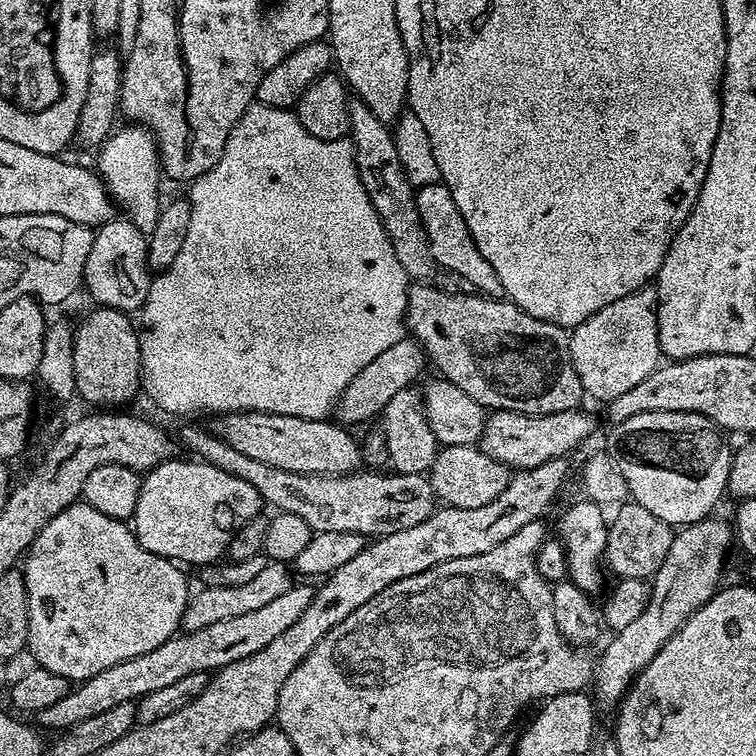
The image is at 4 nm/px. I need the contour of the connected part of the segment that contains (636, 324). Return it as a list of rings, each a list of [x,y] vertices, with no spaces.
[[[645,286],[626,294],[626,298],[618,298],[618,302],[602,306],[602,310],[586,318],[586,322],[571,329],[568,353],[589,397],[607,402],[622,398],[626,390],[638,386],[642,378],[649,376],[662,363],[656,321],[655,287]]]

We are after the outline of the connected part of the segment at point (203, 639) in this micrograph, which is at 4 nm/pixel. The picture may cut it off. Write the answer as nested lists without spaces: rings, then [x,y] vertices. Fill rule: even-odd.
[[[308,582],[300,583],[304,584],[293,583],[286,594],[274,598],[274,602],[269,602],[267,606],[261,606],[250,614],[241,614],[239,618],[225,618],[223,622],[202,626],[202,630],[177,634],[162,642],[162,646],[154,646],[154,650],[138,654],[138,658],[118,662],[118,666],[110,666],[110,670],[94,674],[94,678],[73,687],[66,698],[54,702],[54,706],[35,713],[35,723],[41,729],[72,730],[78,722],[94,718],[94,714],[106,714],[106,710],[119,706],[121,702],[138,702],[146,694],[154,694],[154,690],[162,690],[165,686],[178,682],[178,678],[186,678],[186,674],[214,674],[218,669],[230,666],[230,662],[238,662],[242,658],[250,658],[250,654],[258,654],[262,646],[274,642],[278,634],[294,626],[294,622],[302,618],[306,606],[310,606],[313,585],[308,585],[311,584]]]

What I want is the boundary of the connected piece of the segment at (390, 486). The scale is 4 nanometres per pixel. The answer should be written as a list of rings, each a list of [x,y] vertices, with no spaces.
[[[188,422],[181,430],[178,440],[181,445],[189,448],[191,455],[197,461],[214,466],[218,470],[226,470],[226,474],[234,474],[242,478],[242,482],[250,482],[254,490],[258,490],[261,501],[268,504],[276,512],[298,514],[304,519],[306,526],[310,526],[313,533],[342,530],[353,532],[365,538],[375,538],[394,534],[398,530],[407,530],[410,526],[418,526],[418,522],[426,522],[430,514],[437,507],[438,501],[432,491],[432,481],[424,474],[402,474],[395,470],[357,470],[346,476],[323,476],[322,474],[294,474],[290,470],[278,470],[278,466],[266,466],[266,462],[258,462],[254,458],[246,458],[246,454],[238,454],[234,446],[230,446],[219,436],[199,428],[196,422]]]

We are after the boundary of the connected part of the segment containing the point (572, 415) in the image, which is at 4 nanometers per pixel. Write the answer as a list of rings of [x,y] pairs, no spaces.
[[[583,407],[562,410],[554,414],[522,414],[521,412],[493,411],[485,419],[478,447],[490,458],[502,462],[509,470],[527,470],[567,457],[583,440],[592,436],[596,420]]]

